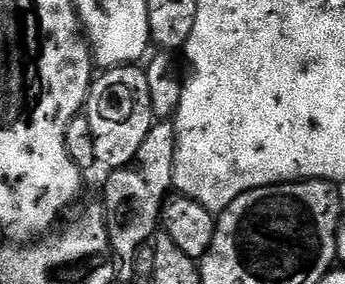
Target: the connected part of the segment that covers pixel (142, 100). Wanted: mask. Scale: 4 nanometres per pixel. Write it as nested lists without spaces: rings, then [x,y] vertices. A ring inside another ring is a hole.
[[[137,64],[117,65],[114,69],[99,72],[91,80],[84,116],[92,126],[94,160],[99,166],[106,165],[105,168],[111,170],[132,163],[132,159],[136,159],[136,151],[140,151],[140,143],[144,143],[144,135],[148,135],[156,120],[152,111],[152,95],[148,95],[145,68]]]

